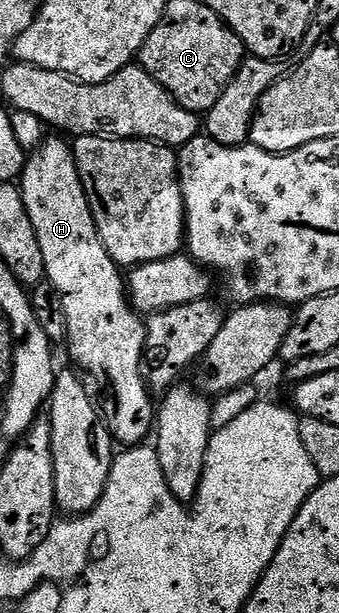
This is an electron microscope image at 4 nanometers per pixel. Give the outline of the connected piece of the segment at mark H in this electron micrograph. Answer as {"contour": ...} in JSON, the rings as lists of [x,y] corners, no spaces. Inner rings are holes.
{"contour":[[[46,136],[37,146],[25,162],[25,169],[19,178],[19,190],[31,226],[34,227],[35,239],[39,241],[39,248],[43,253],[48,284],[55,287],[63,303],[63,315],[67,315],[67,346],[69,345],[69,353],[73,356],[72,364],[92,382],[95,389],[97,384],[101,416],[105,418],[105,425],[114,442],[121,447],[142,444],[148,438],[145,436],[148,433],[150,436],[155,429],[155,399],[143,372],[145,321],[142,314],[129,302],[127,281],[122,270],[111,259],[107,247],[103,247],[99,239],[89,200],[79,179],[77,158],[73,155],[72,144],[64,136]]]}

